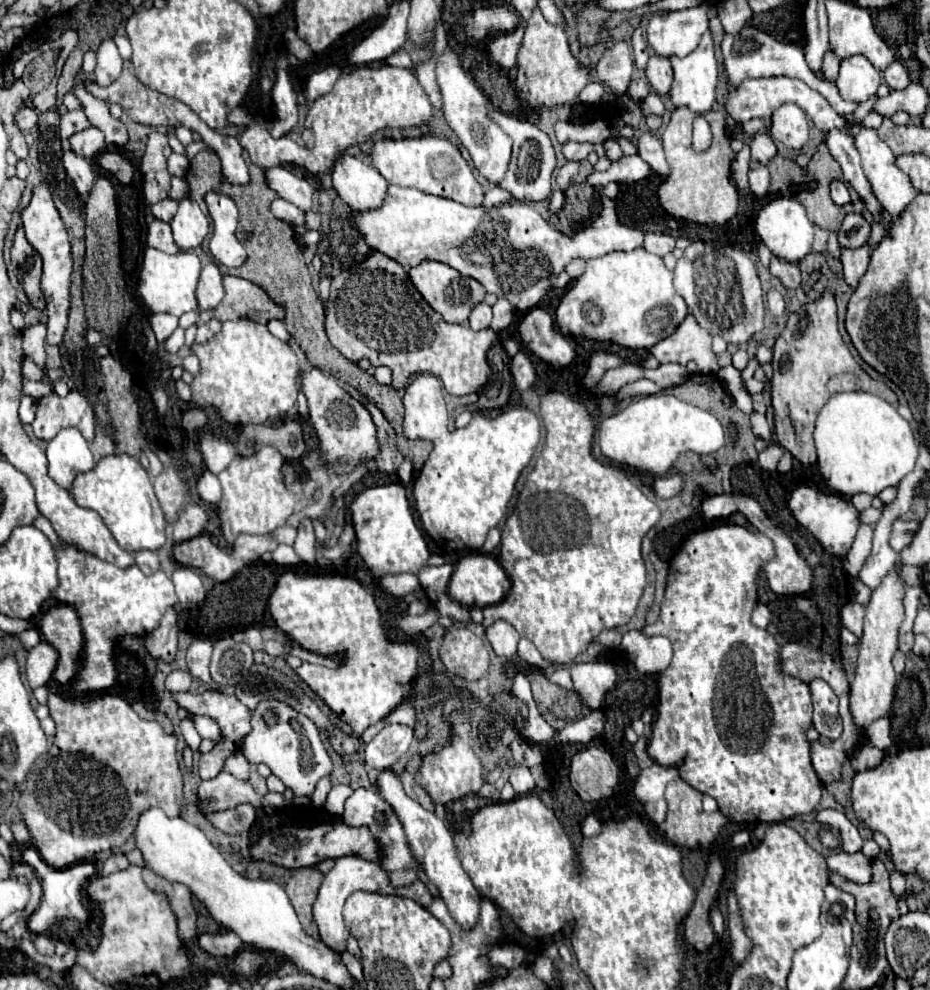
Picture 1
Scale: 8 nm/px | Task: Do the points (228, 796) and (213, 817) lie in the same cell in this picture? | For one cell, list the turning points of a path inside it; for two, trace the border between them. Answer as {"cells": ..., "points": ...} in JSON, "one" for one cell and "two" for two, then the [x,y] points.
{"cells":"two","points":[[204,814],[207,812],[216,812],[236,808],[241,804],[253,804],[256,808],[259,809]]}

